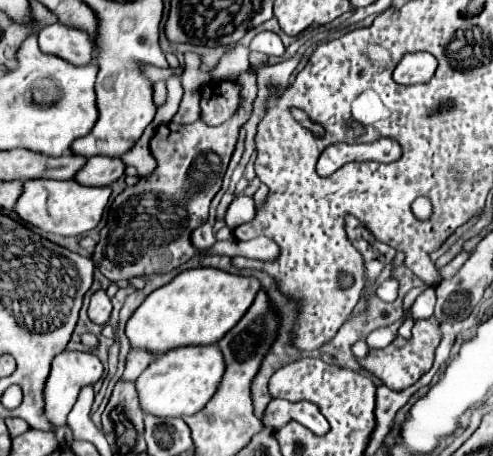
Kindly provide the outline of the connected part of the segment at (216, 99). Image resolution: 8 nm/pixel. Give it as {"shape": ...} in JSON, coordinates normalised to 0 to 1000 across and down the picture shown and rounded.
{"shape":[[[426,178],[408,195],[406,259],[426,276],[467,261],[485,230],[485,195],[473,178]]]}

